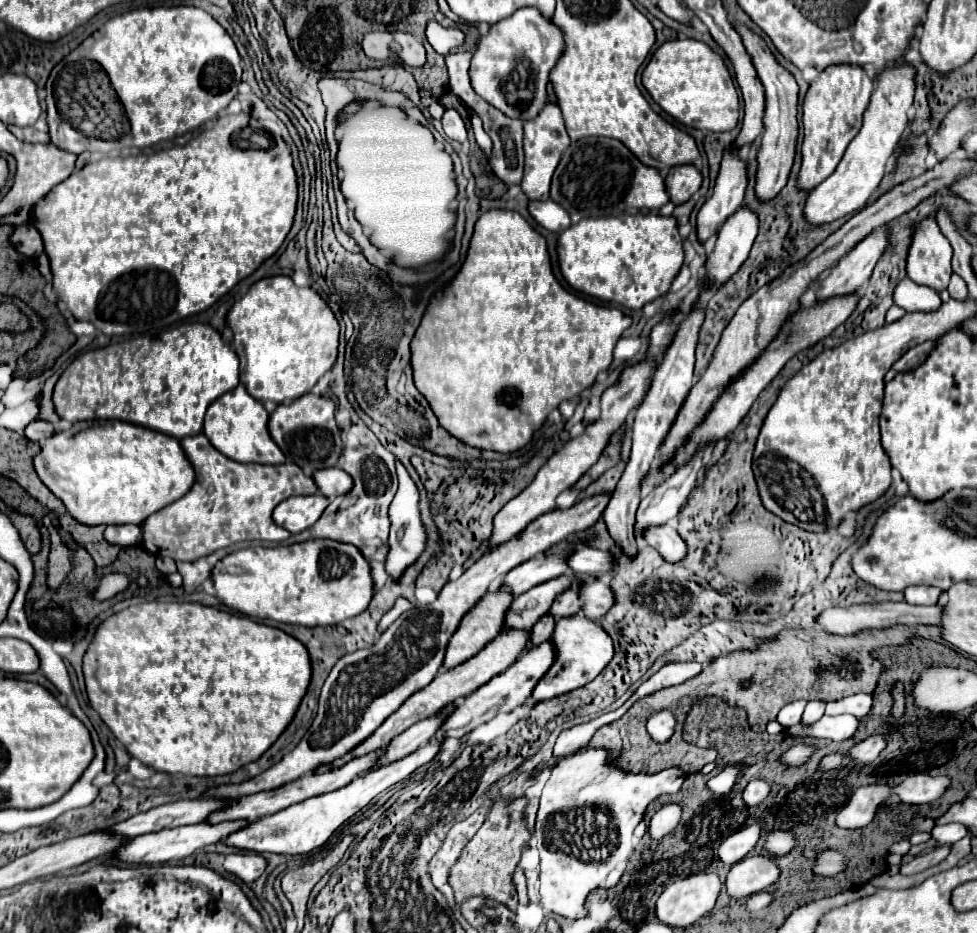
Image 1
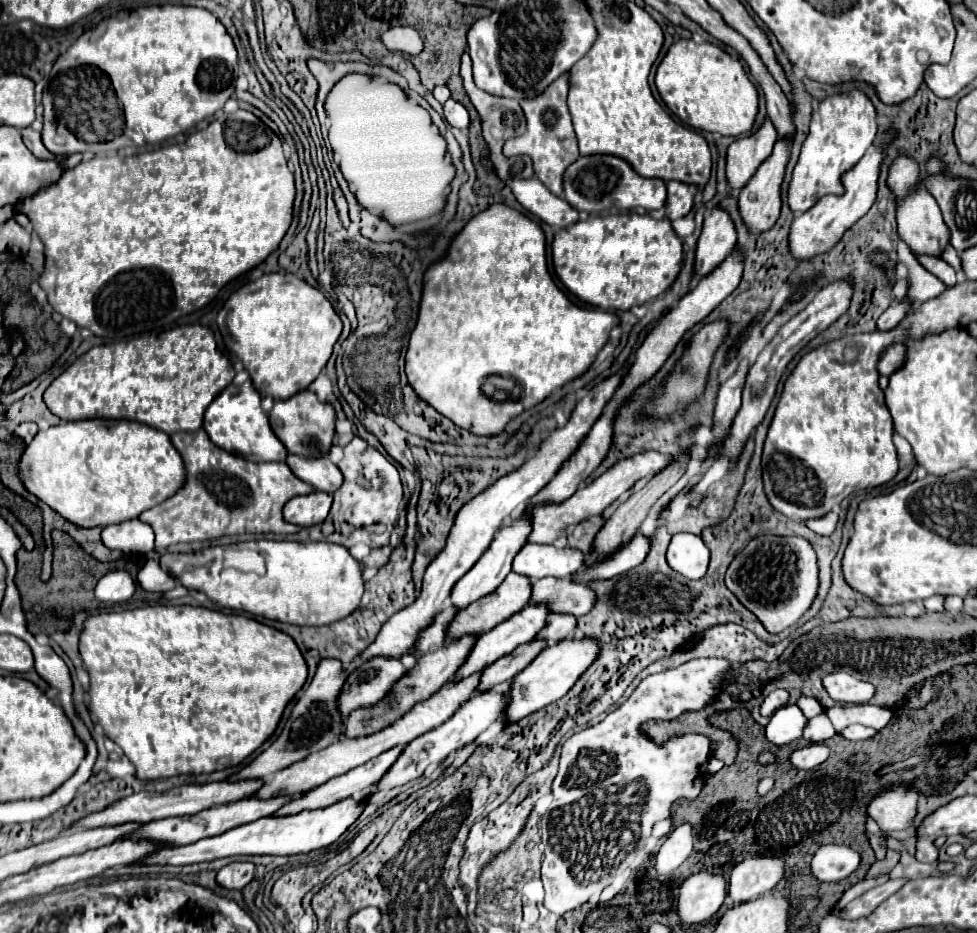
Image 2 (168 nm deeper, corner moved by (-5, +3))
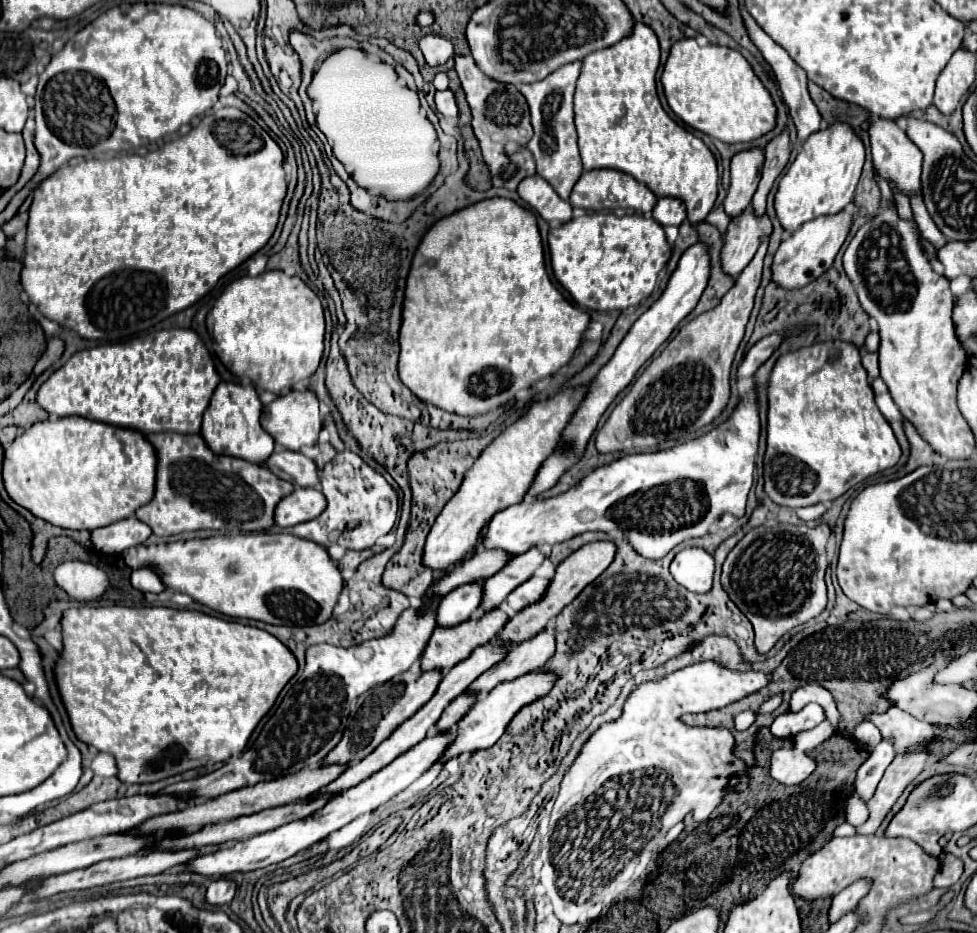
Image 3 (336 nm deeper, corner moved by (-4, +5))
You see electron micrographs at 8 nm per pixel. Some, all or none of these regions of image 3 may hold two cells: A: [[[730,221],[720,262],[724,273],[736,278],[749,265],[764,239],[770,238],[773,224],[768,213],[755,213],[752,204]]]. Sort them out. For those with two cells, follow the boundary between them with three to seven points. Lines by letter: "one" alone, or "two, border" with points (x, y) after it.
A: one

